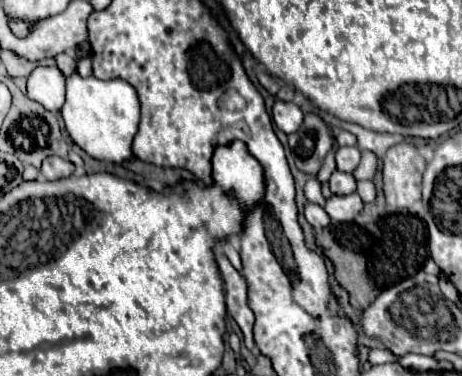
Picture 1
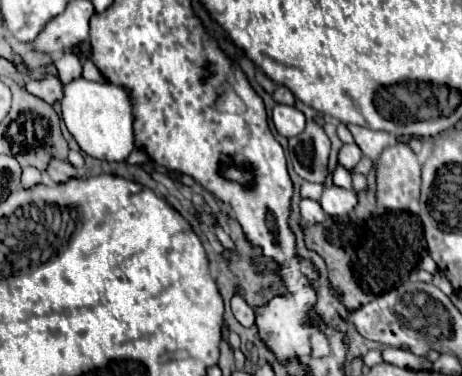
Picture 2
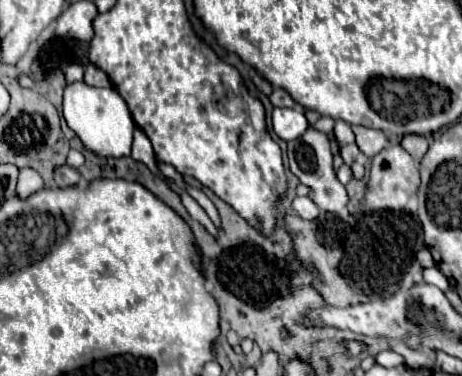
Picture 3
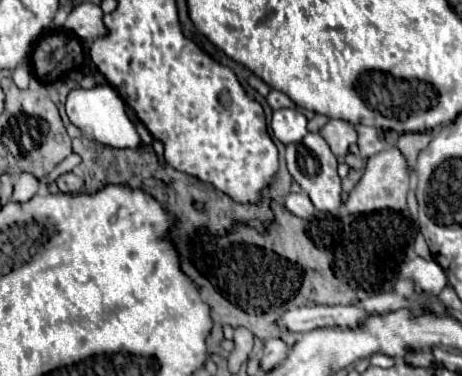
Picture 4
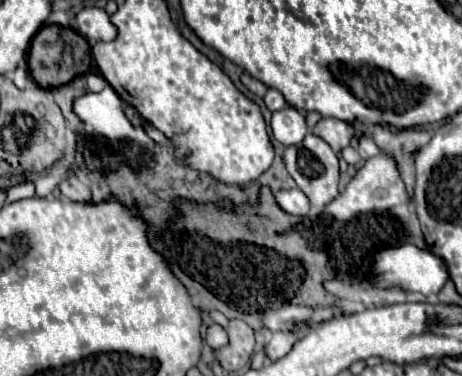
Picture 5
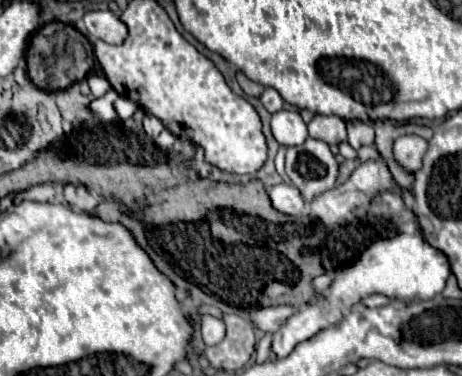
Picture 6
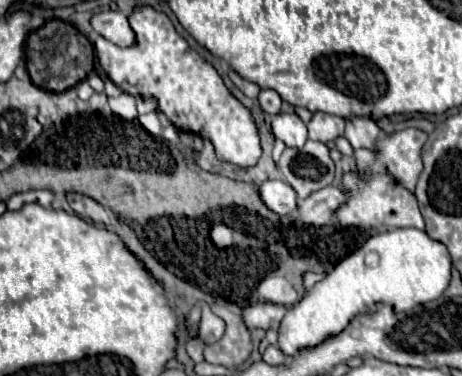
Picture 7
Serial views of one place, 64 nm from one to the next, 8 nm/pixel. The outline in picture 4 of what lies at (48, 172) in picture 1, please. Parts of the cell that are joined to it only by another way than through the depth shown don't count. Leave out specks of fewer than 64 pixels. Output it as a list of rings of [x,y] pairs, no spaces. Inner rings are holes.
[[[72,172],[62,174],[62,176],[56,180],[56,184],[58,184],[60,192],[66,192],[66,194],[74,194],[74,192],[80,192],[80,190],[82,190],[82,180],[80,180],[76,174],[72,174]]]

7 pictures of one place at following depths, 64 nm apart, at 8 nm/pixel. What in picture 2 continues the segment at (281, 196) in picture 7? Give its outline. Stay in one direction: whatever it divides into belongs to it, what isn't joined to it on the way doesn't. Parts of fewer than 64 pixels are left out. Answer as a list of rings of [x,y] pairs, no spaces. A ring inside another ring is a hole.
[[[308,198],[300,200],[300,216],[308,224],[316,224],[316,222],[322,222],[326,218],[324,210],[320,208],[320,204],[314,202],[314,200],[308,200]]]

